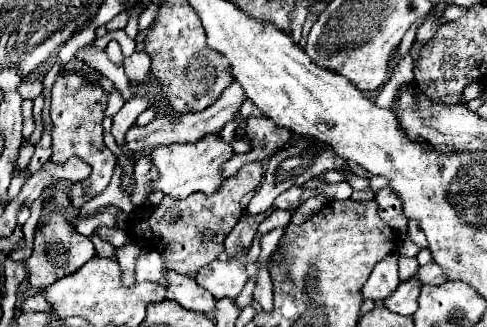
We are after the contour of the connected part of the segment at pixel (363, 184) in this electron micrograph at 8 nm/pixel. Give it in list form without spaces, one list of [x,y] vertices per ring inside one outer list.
[[[347,164],[341,166],[341,170],[347,174],[347,182],[351,184],[353,190],[369,190],[369,180],[367,180],[367,178],[359,178],[359,176],[355,176],[355,174],[349,170]]]

